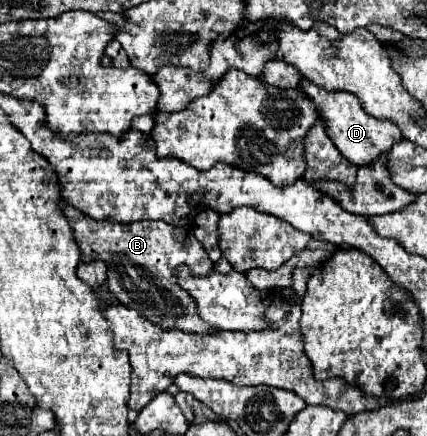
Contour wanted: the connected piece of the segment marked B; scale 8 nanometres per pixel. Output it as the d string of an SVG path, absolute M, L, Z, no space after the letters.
M64 205L64 215L70 217L74 241L82 249L82 261L100 259L108 265L110 291L122 305L136 309L142 317L154 321L162 329L182 329L190 333L220 331L200 319L196 301L178 285L176 267L186 265L192 275L206 275L214 265L190 227L172 227L164 221L112 225L112 221L92 221L90 217L84 217L84 213L76 213L70 205Z

